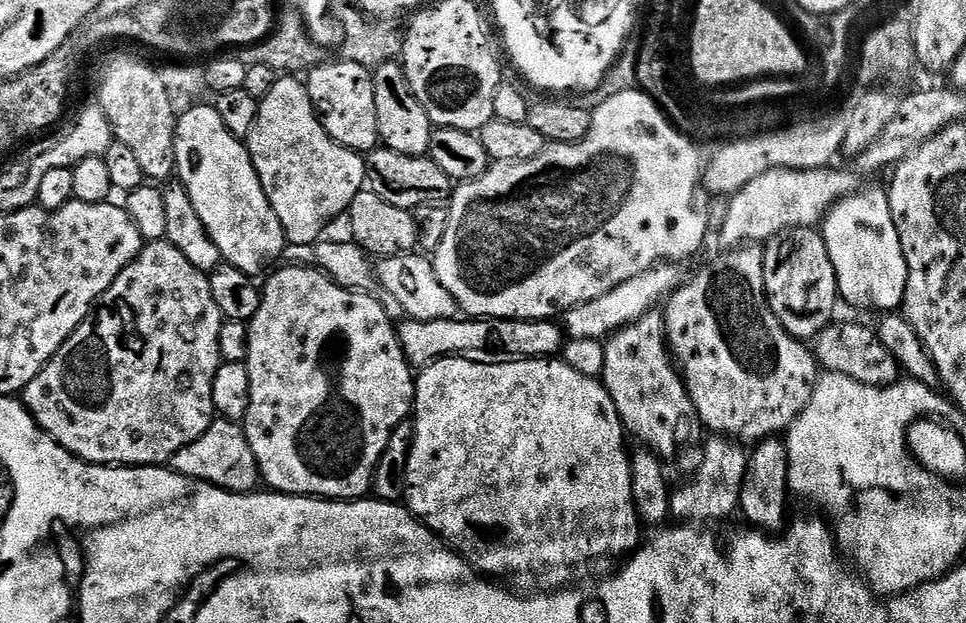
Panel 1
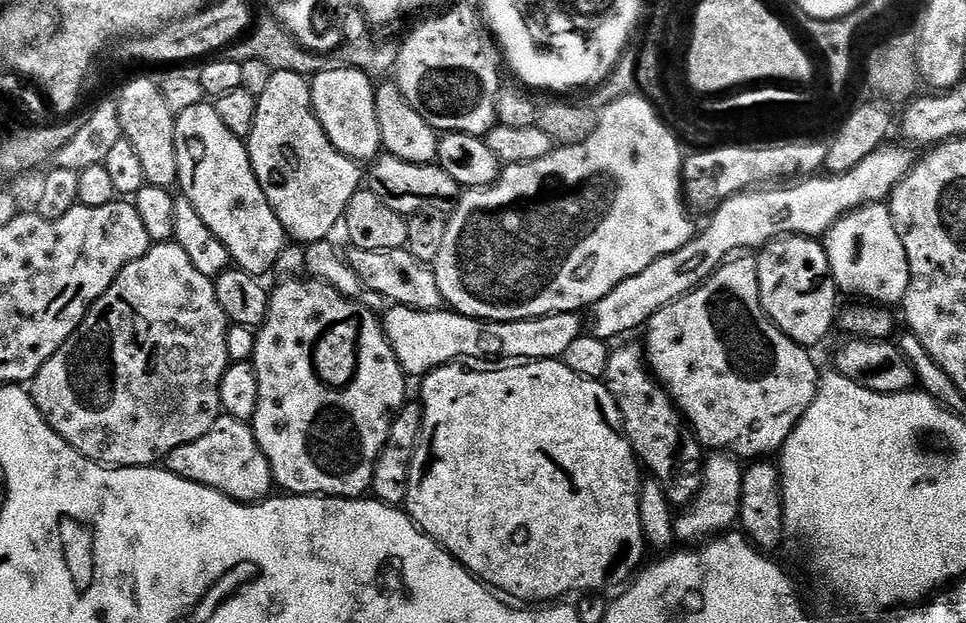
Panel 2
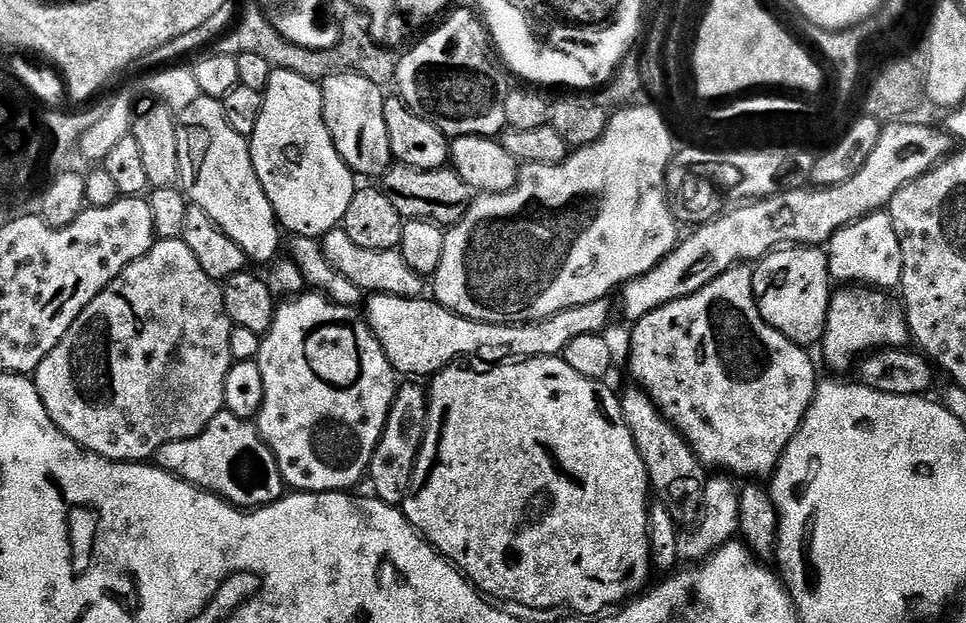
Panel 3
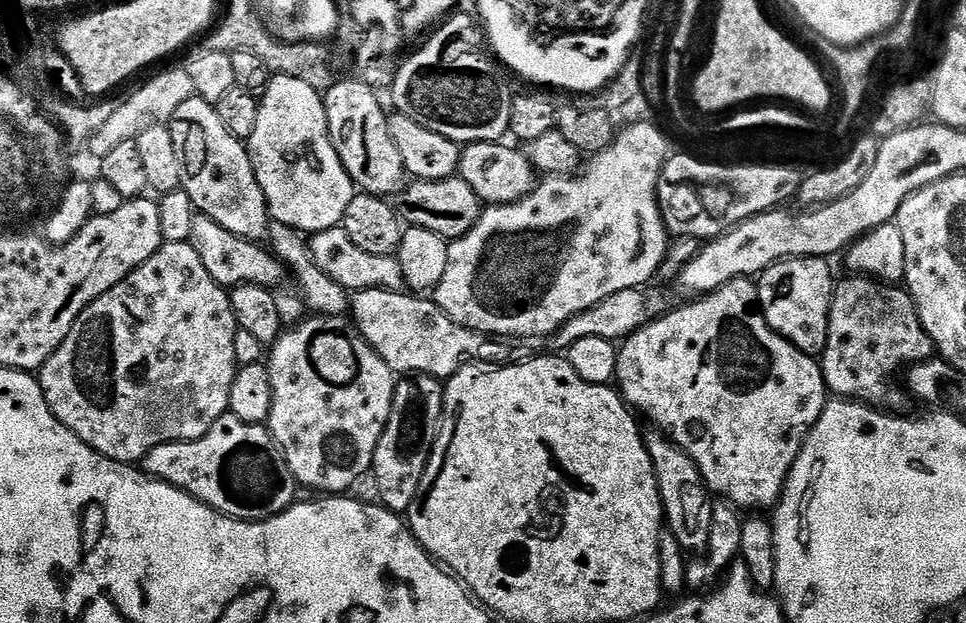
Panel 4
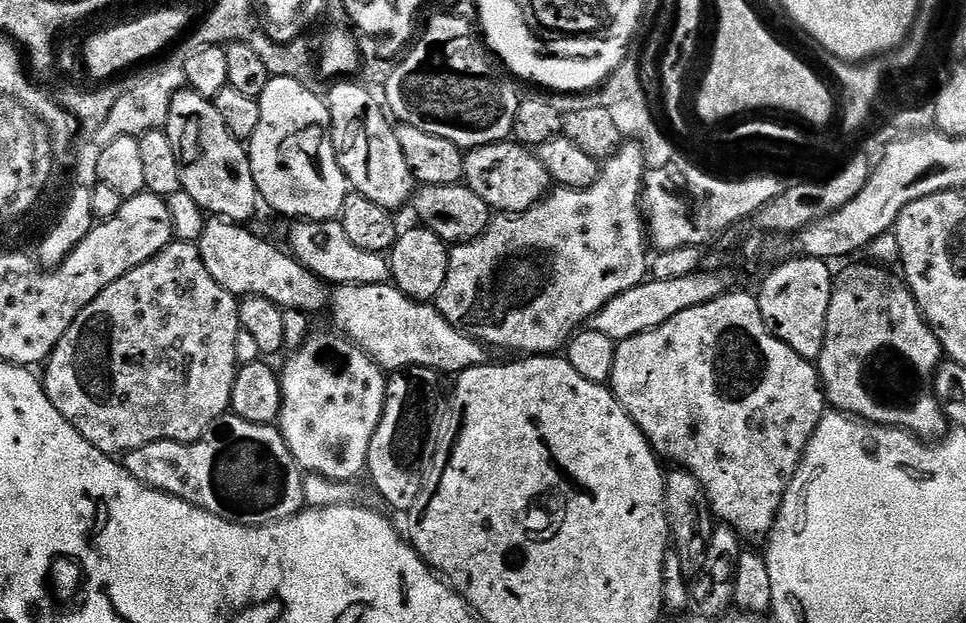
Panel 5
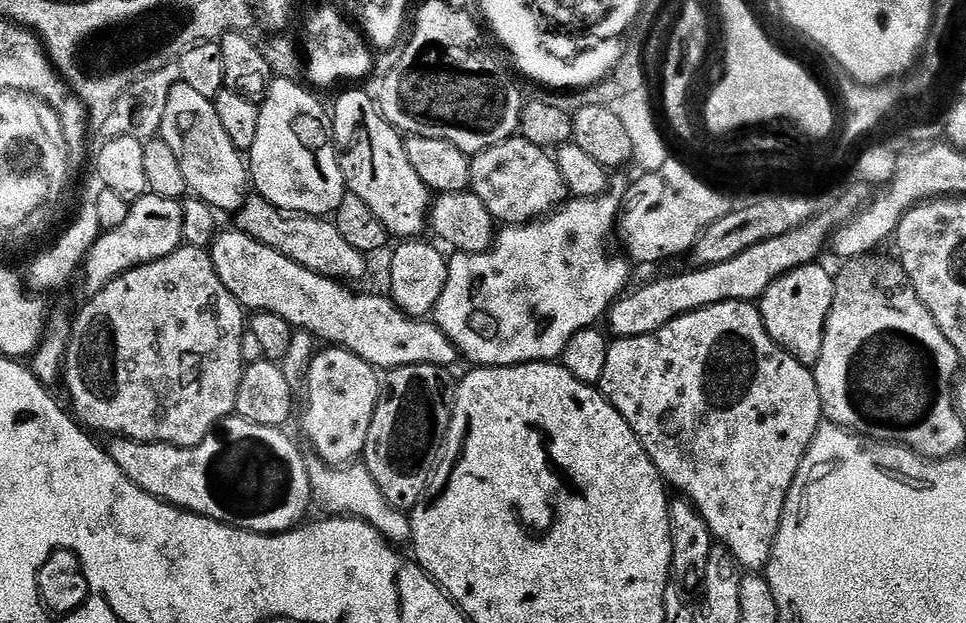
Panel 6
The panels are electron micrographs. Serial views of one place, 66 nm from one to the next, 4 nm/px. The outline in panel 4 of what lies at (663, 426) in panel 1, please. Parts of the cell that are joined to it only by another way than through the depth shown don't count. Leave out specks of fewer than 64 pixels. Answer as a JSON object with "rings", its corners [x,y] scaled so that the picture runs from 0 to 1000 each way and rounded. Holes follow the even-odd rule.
{"rings":[[[672,692],[668,698],[667,716],[673,732],[676,758],[681,774],[681,793],[687,814],[687,835],[689,848],[697,864],[700,865],[705,881],[720,886],[728,881],[733,872],[737,838],[738,804],[735,801],[732,777],[729,775],[727,761],[719,742],[701,717],[696,706],[692,705],[686,693]]]}

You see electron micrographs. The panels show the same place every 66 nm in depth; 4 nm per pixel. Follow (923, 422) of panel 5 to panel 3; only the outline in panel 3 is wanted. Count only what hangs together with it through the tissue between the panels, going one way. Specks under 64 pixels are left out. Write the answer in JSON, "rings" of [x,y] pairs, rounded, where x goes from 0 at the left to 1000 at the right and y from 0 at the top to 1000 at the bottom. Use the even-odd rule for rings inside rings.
{"rings":[[[870,459],[862,467],[857,515],[851,547],[853,559],[853,578],[865,597],[874,597],[878,589],[885,586],[895,568],[904,562],[914,560],[916,555],[931,559],[939,554],[942,546],[939,506],[931,486],[922,482],[920,470],[898,459]]]}

